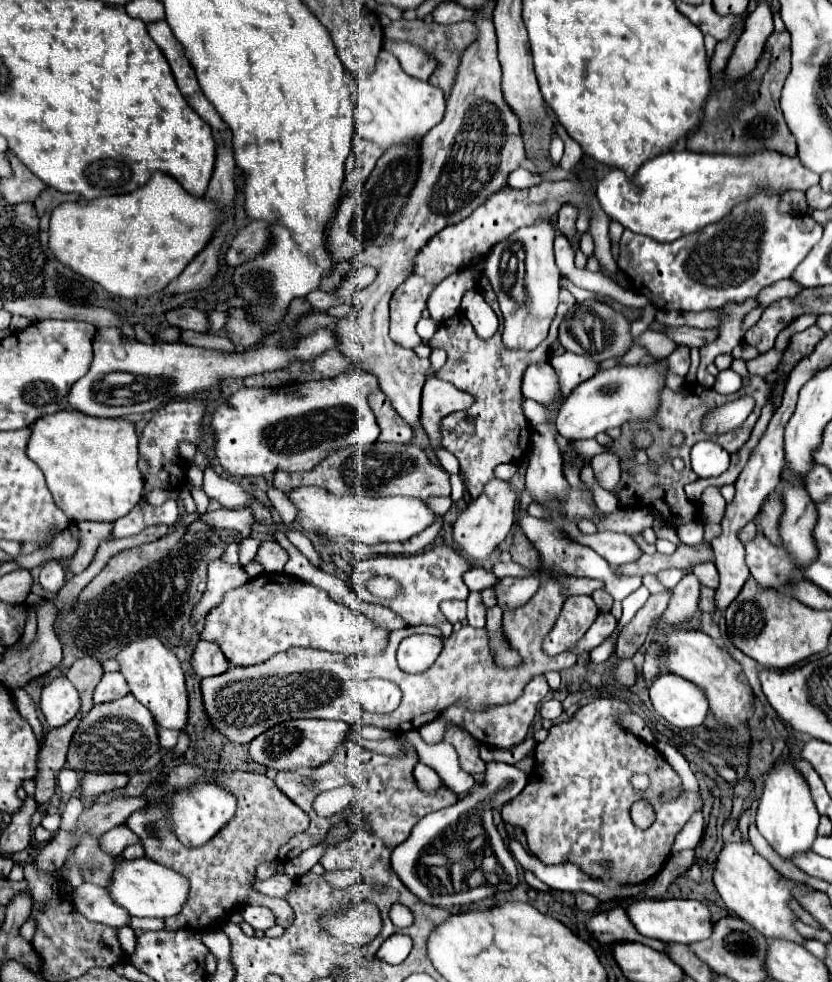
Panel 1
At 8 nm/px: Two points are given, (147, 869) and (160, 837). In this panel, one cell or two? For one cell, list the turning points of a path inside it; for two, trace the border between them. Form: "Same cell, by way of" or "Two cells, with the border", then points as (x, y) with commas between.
Two cells, with the border (146, 857), (153, 860), (153, 862), (158, 862), (164, 867), (182, 874), (190, 883), (190, 894), (181, 913), (172, 918), (164, 919)

